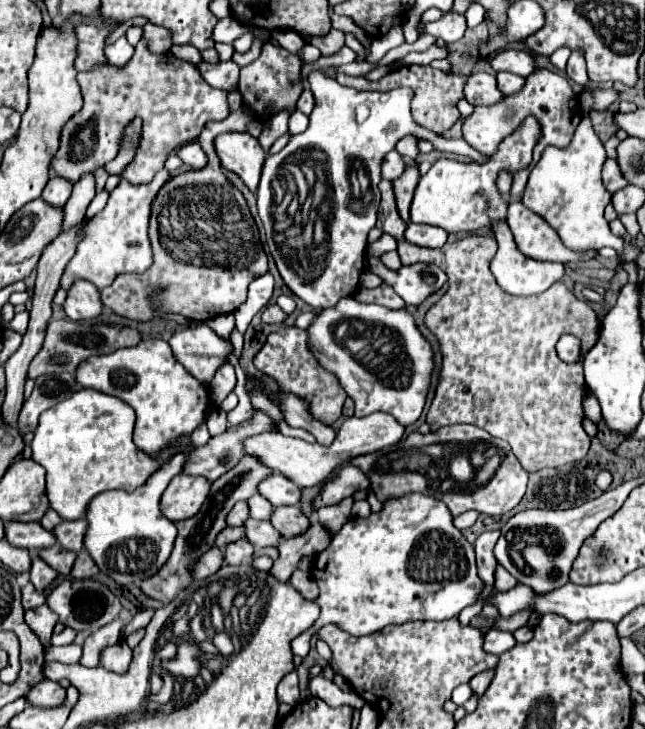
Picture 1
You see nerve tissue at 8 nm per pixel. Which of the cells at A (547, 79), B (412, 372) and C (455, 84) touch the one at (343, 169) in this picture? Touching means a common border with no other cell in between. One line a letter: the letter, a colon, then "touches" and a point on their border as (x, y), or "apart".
A: touches (473, 148)
B: touches (336, 303)
C: touches (392, 89)

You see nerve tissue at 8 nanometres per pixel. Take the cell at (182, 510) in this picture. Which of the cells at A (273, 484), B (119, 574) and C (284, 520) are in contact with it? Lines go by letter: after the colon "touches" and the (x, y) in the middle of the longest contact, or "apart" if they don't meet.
A: apart
B: touches (161, 496)
C: apart

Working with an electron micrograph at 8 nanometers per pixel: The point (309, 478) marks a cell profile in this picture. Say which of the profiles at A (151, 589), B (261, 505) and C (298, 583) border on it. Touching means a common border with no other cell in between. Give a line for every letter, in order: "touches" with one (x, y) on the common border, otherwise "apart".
A: touches (261, 462)
B: apart
C: apart

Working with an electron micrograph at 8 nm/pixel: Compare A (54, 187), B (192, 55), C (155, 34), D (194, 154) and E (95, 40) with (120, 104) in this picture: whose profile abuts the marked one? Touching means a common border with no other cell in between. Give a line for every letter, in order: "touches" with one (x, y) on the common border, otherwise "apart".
A: touches (65, 179)
B: touches (182, 59)
C: touches (150, 50)
D: touches (186, 143)
E: touches (93, 68)

